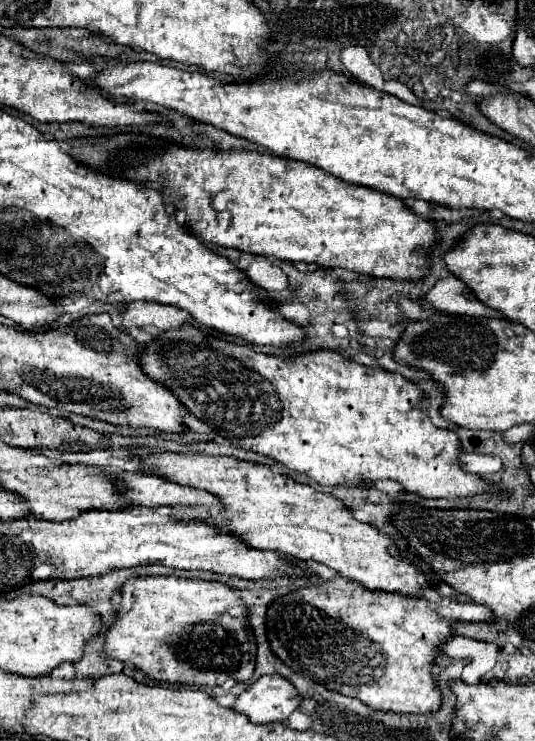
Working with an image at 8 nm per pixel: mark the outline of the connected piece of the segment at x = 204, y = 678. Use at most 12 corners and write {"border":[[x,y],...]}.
{"border":[[130,577],[104,653],[158,683],[248,681],[222,583]]}

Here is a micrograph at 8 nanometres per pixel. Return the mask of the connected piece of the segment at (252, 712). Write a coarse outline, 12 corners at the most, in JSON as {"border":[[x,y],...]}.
{"border":[[262,675],[232,705],[252,723],[286,721],[300,697]]}

